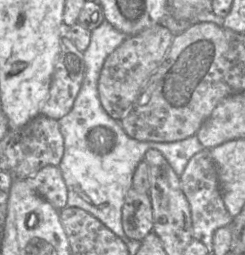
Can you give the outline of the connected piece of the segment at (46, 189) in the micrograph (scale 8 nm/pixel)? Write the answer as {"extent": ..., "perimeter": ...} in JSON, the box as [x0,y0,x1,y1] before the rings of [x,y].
{"extent":[25,165,67,209],"perimeter":[[[47,165],[25,179],[27,185],[55,209],[67,206],[67,187],[59,166]]]}

